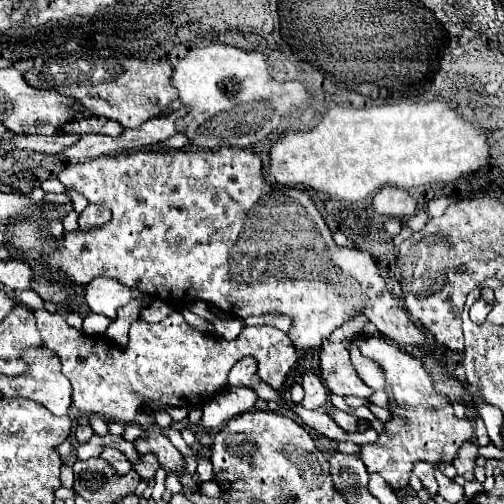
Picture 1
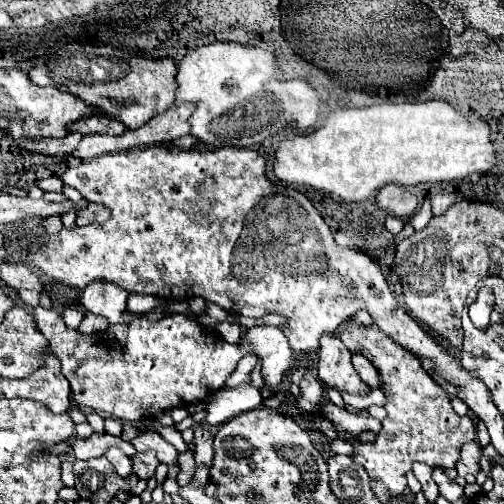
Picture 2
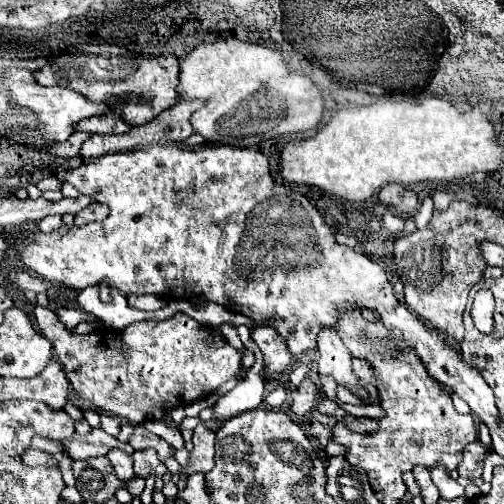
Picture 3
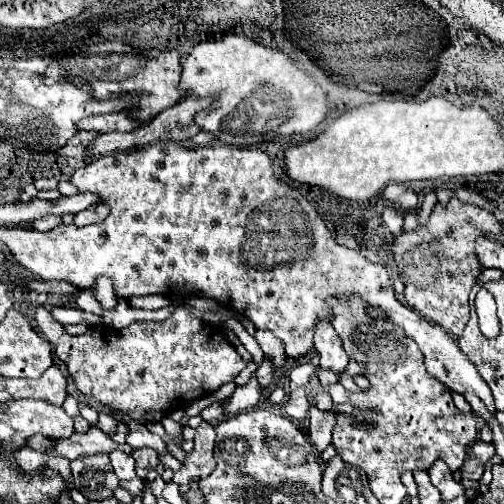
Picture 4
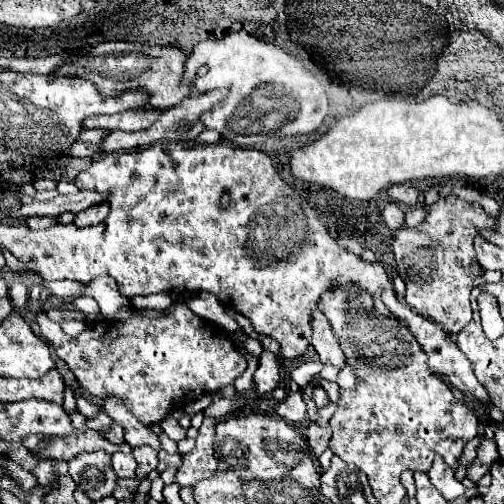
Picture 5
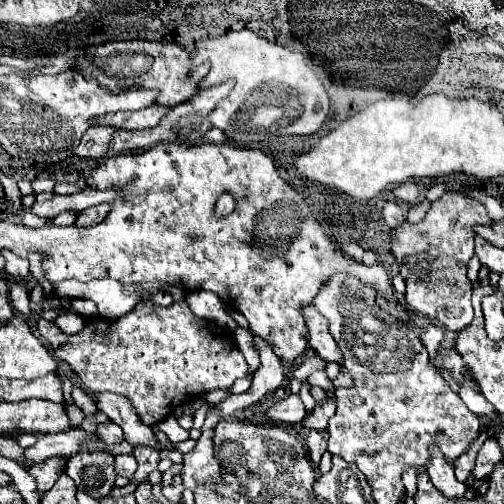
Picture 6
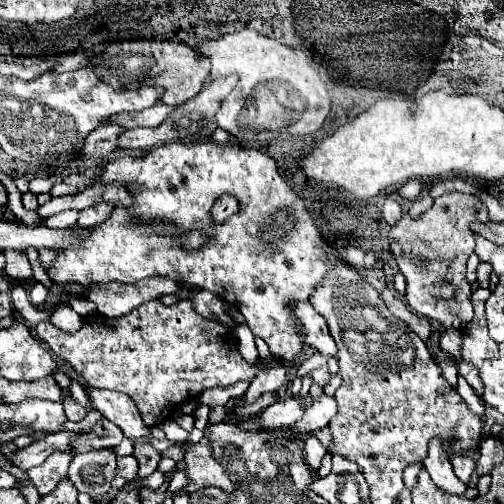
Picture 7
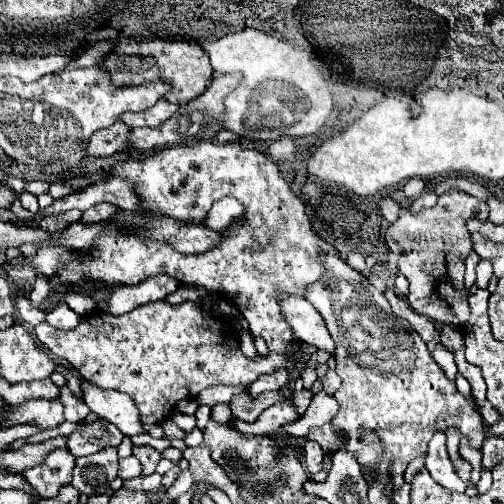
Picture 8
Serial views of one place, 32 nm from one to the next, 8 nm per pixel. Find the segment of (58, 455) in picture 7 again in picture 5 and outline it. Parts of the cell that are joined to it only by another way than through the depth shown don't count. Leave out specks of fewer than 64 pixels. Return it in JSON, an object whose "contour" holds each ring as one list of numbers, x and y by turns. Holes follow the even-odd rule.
{"contour":[[42,460,34,470,32,474,36,476,38,484,40,486,48,486,56,480,56,470,54,470,54,460]]}

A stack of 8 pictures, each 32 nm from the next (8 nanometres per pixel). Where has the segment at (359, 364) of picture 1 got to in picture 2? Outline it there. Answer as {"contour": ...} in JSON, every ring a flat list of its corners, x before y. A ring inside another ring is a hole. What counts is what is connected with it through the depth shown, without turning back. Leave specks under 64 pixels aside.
{"contour":[[352,354,352,364,354,364,354,370,358,372,358,376,362,378,364,384,368,384,372,388,380,388,380,378,378,378,378,372,372,366,372,362,368,362,360,354]]}

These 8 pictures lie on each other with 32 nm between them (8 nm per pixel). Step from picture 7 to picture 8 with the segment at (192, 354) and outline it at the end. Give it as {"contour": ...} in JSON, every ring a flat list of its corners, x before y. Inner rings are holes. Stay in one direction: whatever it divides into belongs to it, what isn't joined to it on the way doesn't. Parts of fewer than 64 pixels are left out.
{"contour":[[150,302,122,316,110,316,108,312,94,310,82,316,80,324,74,330,60,330,42,322,34,328,34,336,44,348,48,348,52,356,60,356,62,360,66,360,86,380,92,380,102,388,114,388,118,392,130,394,144,424,160,424,168,418,168,412,174,408,176,402,184,398,196,398,208,386,250,386,250,382,258,378,258,363,262,363,259,372,263,374,271,374,279,368,292,365,294,354,289,352,269,352,265,356,257,354,254,360,248,360,240,350,236,334,226,334,226,326,218,326,218,321,223,319,214,318,194,302,184,302,178,306,168,302]]}

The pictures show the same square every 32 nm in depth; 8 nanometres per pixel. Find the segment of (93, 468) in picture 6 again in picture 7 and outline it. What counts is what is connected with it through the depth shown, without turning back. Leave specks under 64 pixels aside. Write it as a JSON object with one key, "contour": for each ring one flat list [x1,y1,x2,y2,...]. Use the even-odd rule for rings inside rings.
{"contour":[[104,448,100,452,88,452,74,456,70,468,70,480,74,480,78,492,86,492,96,498,110,490,110,482,116,476,116,452]]}

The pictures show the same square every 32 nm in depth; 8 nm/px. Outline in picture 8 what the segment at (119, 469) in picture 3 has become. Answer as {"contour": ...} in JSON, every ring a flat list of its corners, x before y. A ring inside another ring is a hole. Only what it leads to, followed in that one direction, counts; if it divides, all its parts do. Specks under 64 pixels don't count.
{"contour":[[128,456,128,458,120,460,120,472,118,472,118,476,120,476,122,480,142,476,142,464,140,464,140,460,134,458,134,456]]}

